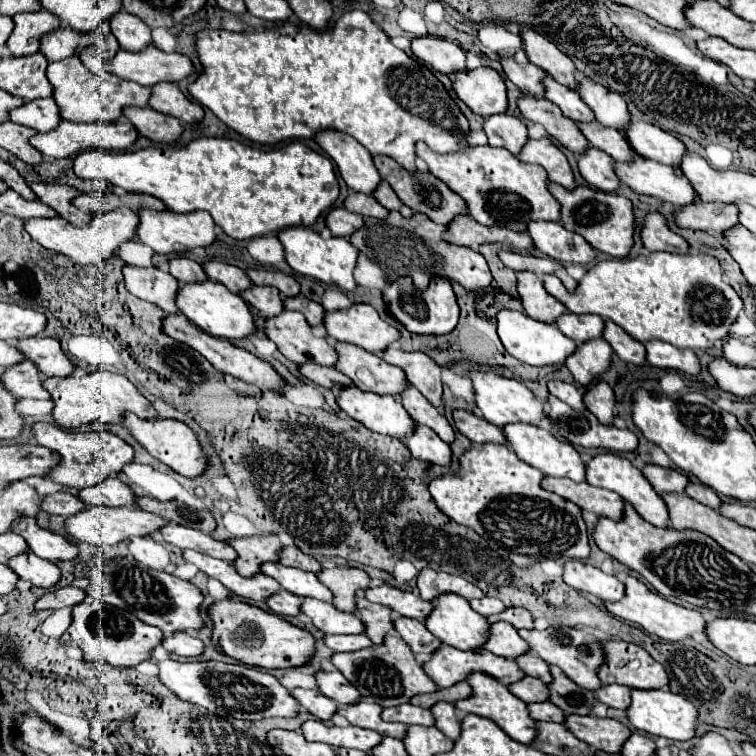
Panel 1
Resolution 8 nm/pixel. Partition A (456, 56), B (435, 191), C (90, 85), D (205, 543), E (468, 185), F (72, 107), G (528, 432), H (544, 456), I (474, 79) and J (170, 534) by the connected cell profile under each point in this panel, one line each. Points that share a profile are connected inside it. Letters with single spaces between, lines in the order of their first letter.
A
B
C F
D J
E
G H
I

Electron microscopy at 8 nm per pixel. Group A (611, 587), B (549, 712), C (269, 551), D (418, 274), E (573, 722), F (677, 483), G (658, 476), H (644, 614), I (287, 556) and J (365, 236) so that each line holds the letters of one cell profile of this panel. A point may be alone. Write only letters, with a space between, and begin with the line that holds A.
A
B
C
D J
E
F G
H
I

